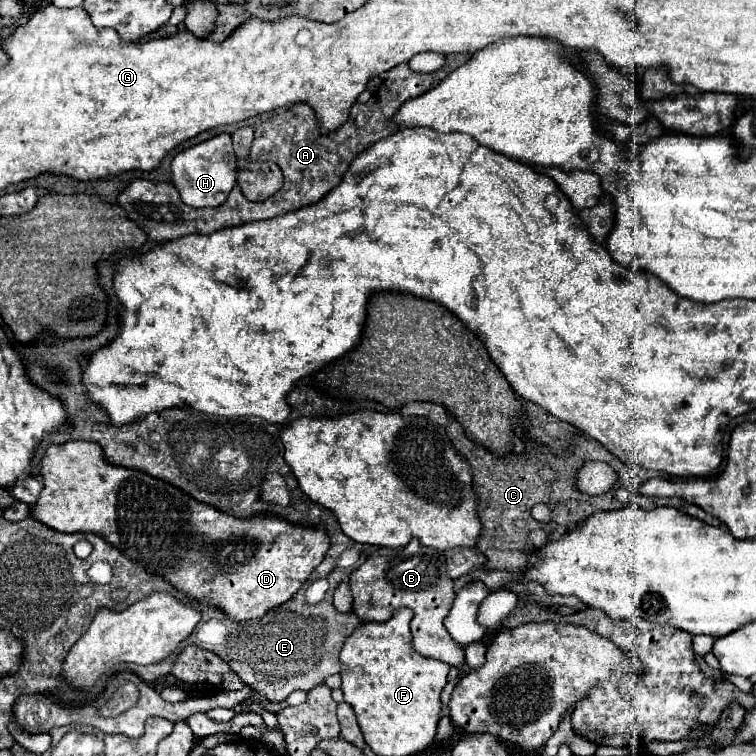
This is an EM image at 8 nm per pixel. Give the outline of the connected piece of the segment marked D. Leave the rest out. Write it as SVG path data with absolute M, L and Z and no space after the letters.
M87 440L49 446L41 460L41 474L43 494L39 496L39 506L31 510L39 522L57 532L99 534L127 558L139 562L149 574L161 576L179 592L215 606L233 622L259 620L267 610L287 602L321 564L331 546L323 526L303 526L273 514L253 514L249 518L229 516L209 504L197 502L169 482L141 470L109 464L99 444Z

